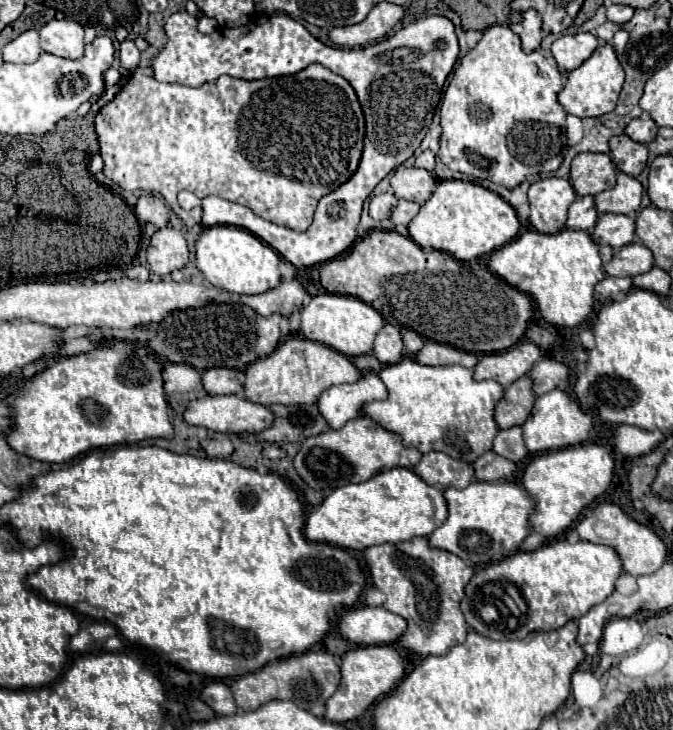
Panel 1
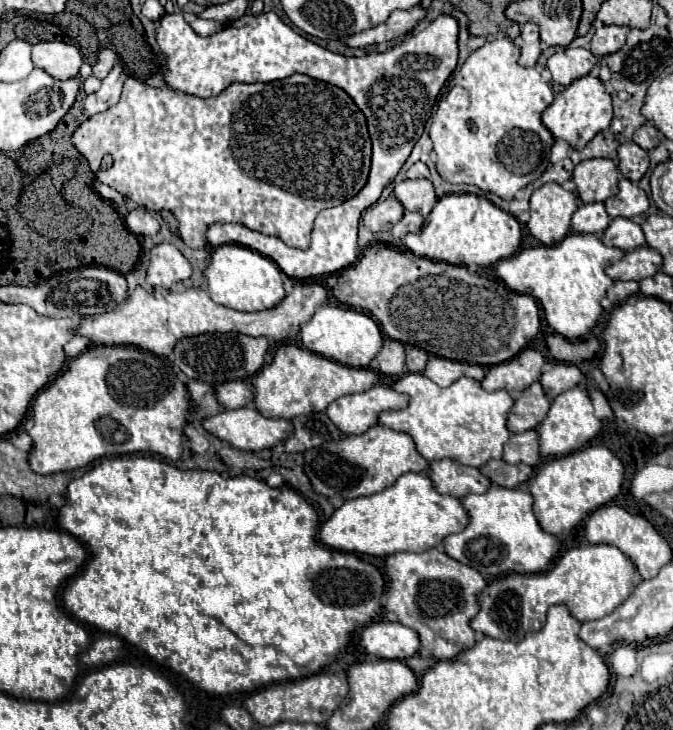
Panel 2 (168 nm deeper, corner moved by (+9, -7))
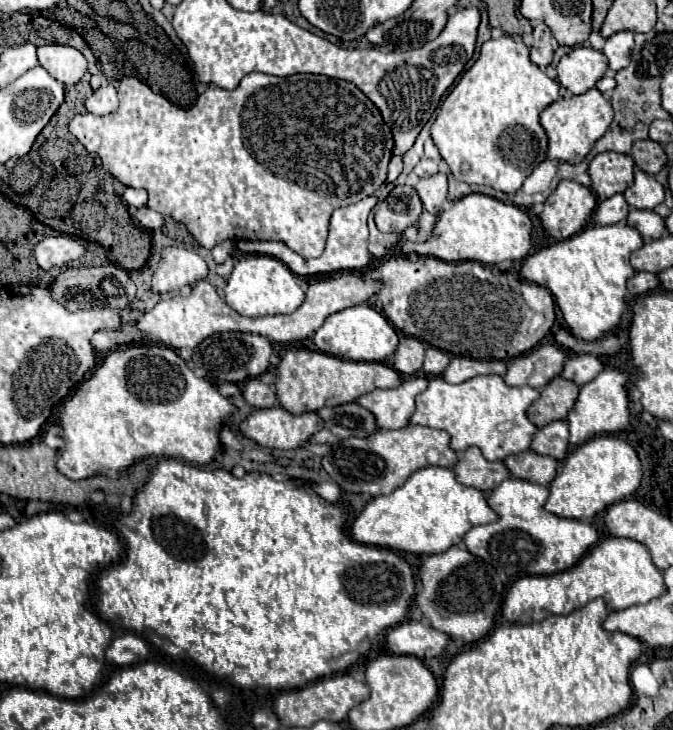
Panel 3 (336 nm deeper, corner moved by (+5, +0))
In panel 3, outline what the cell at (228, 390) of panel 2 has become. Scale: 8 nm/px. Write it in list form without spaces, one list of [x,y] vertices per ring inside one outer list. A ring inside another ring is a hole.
[[[247,379],[243,395],[245,395],[247,403],[257,409],[267,409],[267,407],[277,405],[277,395],[275,395],[273,387],[261,383],[259,379]]]

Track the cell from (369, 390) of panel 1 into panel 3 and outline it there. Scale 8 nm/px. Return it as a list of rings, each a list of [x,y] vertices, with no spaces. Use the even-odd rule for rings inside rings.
[[[417,375],[403,379],[395,389],[375,389],[357,399],[359,405],[377,417],[379,429],[403,429],[415,413],[415,397],[427,389],[427,377]]]

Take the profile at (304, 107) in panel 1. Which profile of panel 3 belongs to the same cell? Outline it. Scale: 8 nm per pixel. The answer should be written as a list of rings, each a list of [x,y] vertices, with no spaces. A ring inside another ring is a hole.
[[[249,73],[249,75],[245,75],[243,79],[241,79],[241,83],[239,83],[239,87],[237,89],[233,89],[233,91],[227,91],[227,89],[221,89],[221,87],[209,87],[203,95],[199,95],[199,99],[197,99],[197,103],[191,107],[191,109],[181,109],[181,107],[177,107],[177,105],[173,105],[169,99],[165,99],[163,95],[159,95],[159,93],[153,93],[145,83],[141,83],[137,77],[125,77],[125,79],[121,79],[119,81],[119,101],[121,101],[121,105],[119,105],[119,109],[115,111],[115,113],[111,113],[111,115],[105,115],[105,117],[97,117],[97,115],[91,115],[91,113],[85,113],[85,115],[75,115],[73,119],[71,119],[71,123],[69,123],[69,131],[79,139],[79,143],[89,151],[89,153],[97,153],[99,157],[101,157],[101,161],[103,161],[103,167],[117,179],[117,181],[121,181],[123,185],[127,185],[127,187],[141,187],[141,189],[145,189],[147,193],[149,193],[149,207],[153,209],[153,211],[157,211],[157,213],[161,213],[161,215],[169,215],[169,217],[173,217],[175,221],[179,221],[179,223],[183,223],[185,227],[187,227],[187,231],[205,247],[205,249],[213,249],[217,243],[221,243],[221,241],[225,241],[225,239],[231,239],[231,241],[283,241],[289,249],[293,249],[295,253],[299,253],[301,257],[305,257],[305,259],[313,259],[313,257],[319,257],[321,253],[323,253],[323,249],[325,249],[325,239],[327,239],[327,231],[329,231],[329,217],[331,217],[331,213],[335,211],[335,209],[339,209],[339,207],[347,207],[347,205],[353,205],[353,203],[357,203],[357,201],[361,201],[361,199],[365,199],[365,197],[369,197],[369,195],[375,195],[383,185],[385,185],[385,179],[387,179],[387,165],[389,165],[389,157],[393,155],[393,135],[391,135],[391,129],[389,129],[389,125],[385,125],[385,121],[383,121],[383,117],[381,117],[381,113],[379,113],[379,109],[365,97],[365,93],[363,91],[359,91],[353,83],[349,83],[349,81],[341,81],[341,79],[331,79],[331,77],[325,77],[325,75],[291,75],[291,77],[271,77],[271,75],[265,75],[265,73]]]

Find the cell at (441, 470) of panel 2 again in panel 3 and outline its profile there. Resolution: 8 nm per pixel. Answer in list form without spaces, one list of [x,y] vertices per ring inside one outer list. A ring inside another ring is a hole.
[[[471,447],[463,453],[459,463],[453,467],[457,473],[457,479],[467,487],[477,487],[481,491],[493,491],[497,485],[501,485],[505,479],[509,479],[509,471],[505,463],[487,461],[477,447]]]

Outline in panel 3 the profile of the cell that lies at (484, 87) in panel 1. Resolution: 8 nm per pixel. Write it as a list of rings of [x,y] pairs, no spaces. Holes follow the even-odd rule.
[[[511,35],[489,39],[481,45],[479,59],[443,101],[439,115],[431,125],[431,137],[451,173],[459,181],[489,185],[503,193],[515,193],[521,189],[525,177],[547,157],[547,135],[539,123],[539,115],[547,105],[555,103],[557,99],[559,85],[531,63],[529,49],[523,41]]]

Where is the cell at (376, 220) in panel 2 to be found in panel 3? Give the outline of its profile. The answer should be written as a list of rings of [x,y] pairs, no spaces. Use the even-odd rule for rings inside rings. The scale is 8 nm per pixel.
[[[397,185],[389,197],[375,207],[375,223],[383,233],[403,233],[419,221],[423,213],[417,191],[409,185]]]

